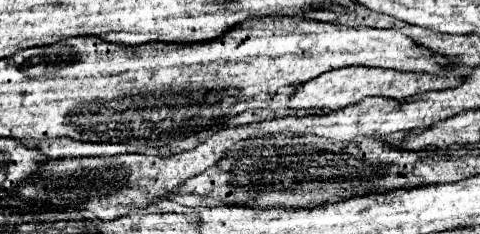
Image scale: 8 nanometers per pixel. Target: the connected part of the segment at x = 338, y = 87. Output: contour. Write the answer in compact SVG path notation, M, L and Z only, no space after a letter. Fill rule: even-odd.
M348 66L330 70L326 74L320 74L318 78L302 84L296 88L296 92L288 98L288 106L296 110L308 110L308 108L322 108L324 112L342 110L350 106L352 102L360 102L366 96L384 96L384 98L396 98L404 100L408 96L428 92L428 90L448 90L462 82L454 72L430 76L430 74L414 74L414 72L398 72L398 70L384 70L384 68L366 68L366 66Z

